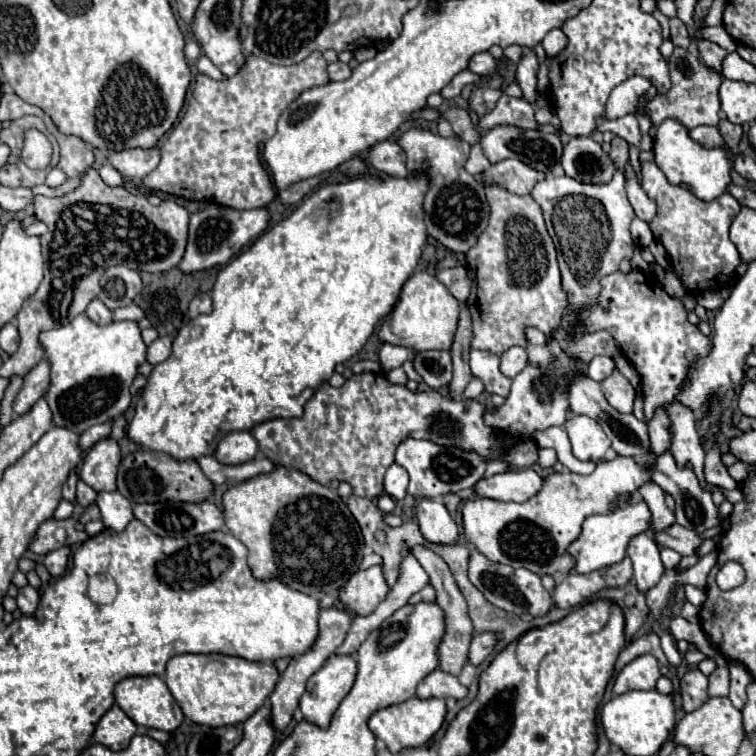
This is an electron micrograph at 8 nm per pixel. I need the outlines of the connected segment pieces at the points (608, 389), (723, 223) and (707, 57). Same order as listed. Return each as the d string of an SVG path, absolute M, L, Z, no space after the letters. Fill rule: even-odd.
M616 370L606 380L600 382L600 388L606 396L606 400L618 410L618 412L632 412L632 404L636 398L636 390L632 384Z
M642 162L642 188L658 204L658 216L650 228L654 238L664 244L682 284L692 292L724 288L740 264L738 250L728 238L730 224L740 212L738 200L726 192L712 202L702 202L690 190L670 184L654 162Z
M704 40L704 42L700 42L698 50L700 50L700 56L702 56L702 62L708 68L712 68L714 72L722 72L722 62L724 62L724 58L728 54L724 48L720 48L718 44L714 44L710 40Z

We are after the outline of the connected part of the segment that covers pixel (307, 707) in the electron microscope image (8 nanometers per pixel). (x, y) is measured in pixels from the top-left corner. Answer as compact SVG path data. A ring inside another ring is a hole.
M332 654L332 656L328 656L324 666L308 678L306 690L310 694L304 694L300 698L300 710L302 710L304 718L308 722L314 722L320 728L326 728L330 724L330 718L332 718L334 710L338 708L342 698L350 692L350 688L354 684L354 678L356 678L356 672L358 672L358 664L350 654Z

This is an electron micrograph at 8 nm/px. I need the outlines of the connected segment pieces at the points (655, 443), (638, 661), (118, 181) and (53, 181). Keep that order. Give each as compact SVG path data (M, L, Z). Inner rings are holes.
M658 408L654 418L648 422L648 430L650 430L650 444L652 444L652 452L664 452L670 448L670 420L666 416L664 408Z
M644 654L626 664L614 682L614 694L624 694L628 690L650 690L660 678L658 660L652 654Z
M104 164L104 166L100 168L100 176L102 176L102 180L104 180L108 186L122 186L122 184L124 184L124 178L122 178L110 164Z
M52 168L46 176L46 186L50 186L50 188L58 188L64 182L66 182L66 176L64 176L64 172L60 172L60 168Z

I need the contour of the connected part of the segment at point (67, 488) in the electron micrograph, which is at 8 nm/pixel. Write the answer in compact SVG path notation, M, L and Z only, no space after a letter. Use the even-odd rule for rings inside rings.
M72 472L72 474L68 476L68 480L64 482L64 486L62 486L64 500L70 500L70 502L74 502L74 494L76 494L76 480L78 480L78 474L76 474L76 472Z

